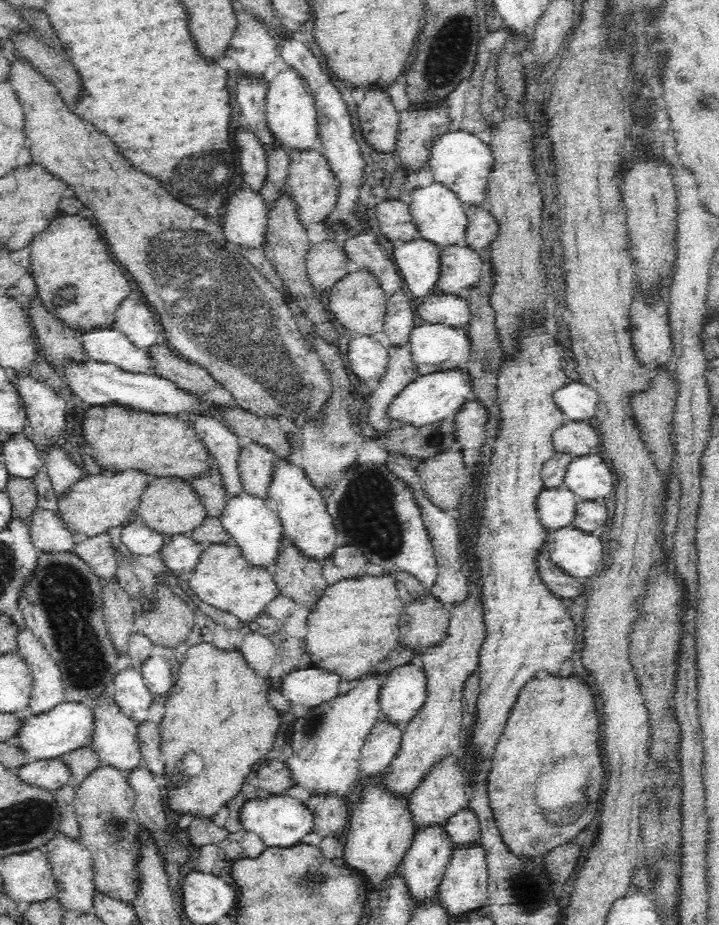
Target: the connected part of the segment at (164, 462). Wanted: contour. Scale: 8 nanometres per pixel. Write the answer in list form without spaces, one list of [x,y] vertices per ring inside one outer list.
[[[106,404],[86,410],[82,428],[84,440],[93,450],[93,459],[105,473],[140,468],[140,472],[152,472],[154,477],[174,476],[188,481],[204,473],[211,464],[212,456],[203,440],[182,416]]]

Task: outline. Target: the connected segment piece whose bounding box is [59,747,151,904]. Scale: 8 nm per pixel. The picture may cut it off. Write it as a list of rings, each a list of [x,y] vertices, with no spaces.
[[[90,747],[79,748],[78,751],[60,755],[59,759],[71,769],[71,779],[67,783],[68,786],[77,790],[74,807],[76,808],[77,821],[80,824],[78,841],[91,853],[97,891],[103,892],[113,899],[132,904],[140,891],[139,858],[143,855],[143,848],[151,842],[144,842],[143,831],[145,829],[135,816],[136,793],[129,783],[130,774],[102,764],[96,751]]]

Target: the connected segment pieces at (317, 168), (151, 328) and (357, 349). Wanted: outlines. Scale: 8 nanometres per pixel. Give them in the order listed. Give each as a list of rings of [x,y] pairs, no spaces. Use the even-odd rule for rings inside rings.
[[[294,148],[289,150],[292,160],[289,166],[287,180],[288,192],[292,200],[296,201],[299,210],[299,219],[306,227],[312,223],[325,222],[334,210],[339,197],[339,185],[325,155],[311,148]]]
[[[124,298],[116,311],[112,329],[126,334],[126,337],[140,349],[148,349],[162,341],[163,329],[156,320],[152,308],[140,300]]]
[[[362,333],[353,334],[348,344],[348,363],[350,370],[359,380],[374,381],[386,373],[389,362],[388,349],[382,348],[374,336]]]

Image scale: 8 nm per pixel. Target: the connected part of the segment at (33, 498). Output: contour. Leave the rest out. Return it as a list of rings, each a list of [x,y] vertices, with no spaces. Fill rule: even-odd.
[[[11,477],[5,491],[10,495],[13,518],[30,522],[31,516],[39,506],[34,482],[31,479],[22,480]]]

